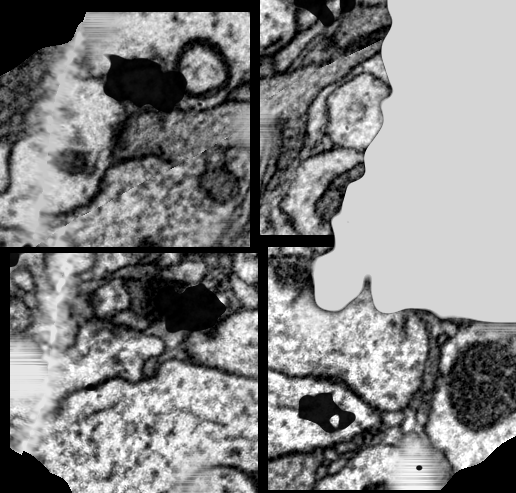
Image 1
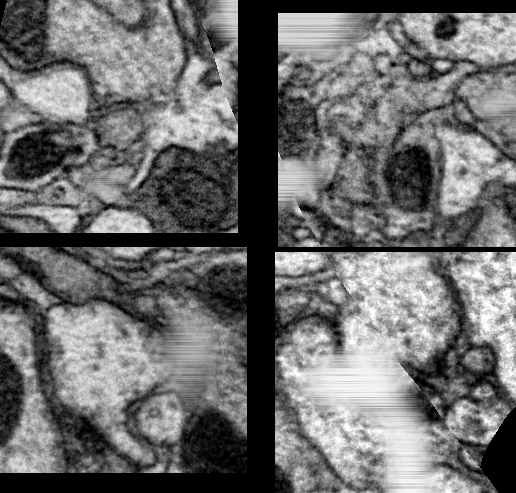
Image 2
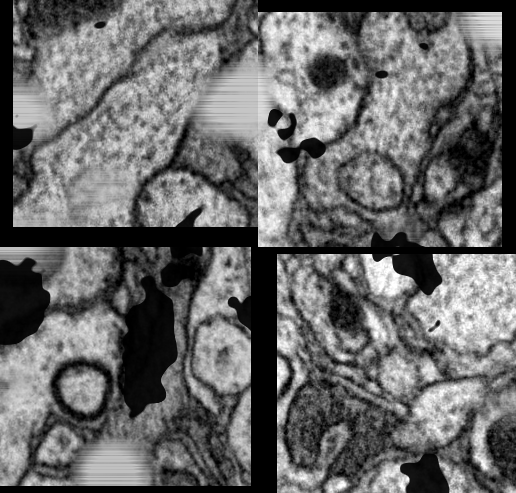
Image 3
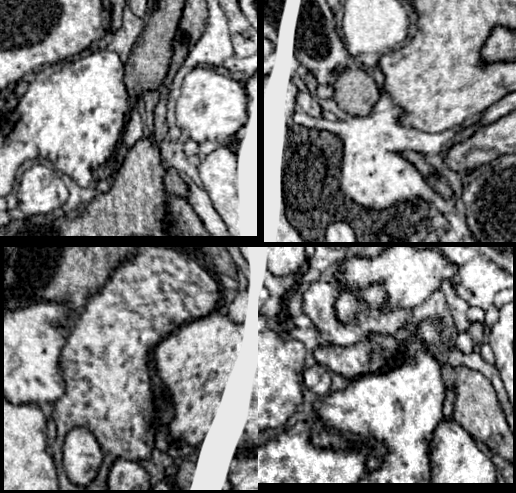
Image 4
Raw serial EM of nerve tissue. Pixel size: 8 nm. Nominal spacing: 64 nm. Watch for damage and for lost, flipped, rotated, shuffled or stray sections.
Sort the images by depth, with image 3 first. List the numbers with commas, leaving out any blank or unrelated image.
3, 1, 4, 2

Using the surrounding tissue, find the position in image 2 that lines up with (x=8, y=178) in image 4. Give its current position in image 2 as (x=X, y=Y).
(x=140, y=445)

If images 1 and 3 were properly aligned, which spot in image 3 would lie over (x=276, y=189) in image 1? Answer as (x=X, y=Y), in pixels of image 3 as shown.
(x=230, y=471)

